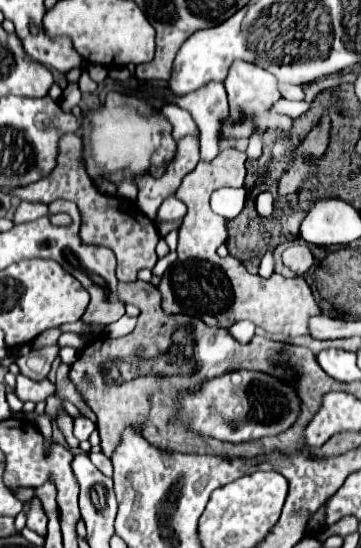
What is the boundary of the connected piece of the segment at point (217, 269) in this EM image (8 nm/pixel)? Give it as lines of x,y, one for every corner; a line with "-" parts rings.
225,149
211,163
199,163
189,175
185,175
177,189
177,197
187,205
187,215
179,229
179,261
173,269
165,271
159,283
163,309
165,313
193,315
207,325
219,325
225,329
241,319
249,319
267,333
283,333
287,337
311,335
309,319
321,315
321,309
303,277
285,279
275,273
269,279
263,279
251,275
239,259
219,257
215,253
219,243
225,243
227,219
211,211
209,195
221,187
243,187
245,159
245,153

